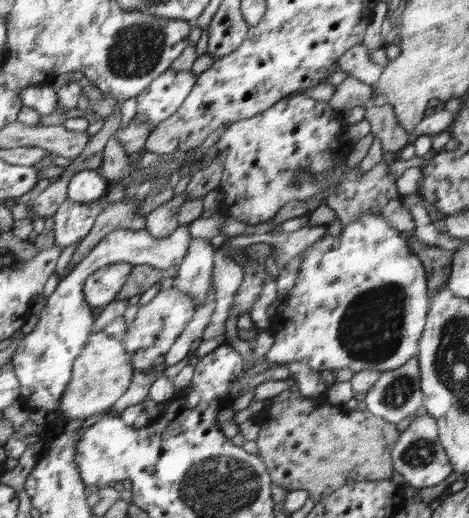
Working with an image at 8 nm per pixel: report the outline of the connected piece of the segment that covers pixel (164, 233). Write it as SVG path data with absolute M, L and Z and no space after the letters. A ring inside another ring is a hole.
M187 191L179 195L174 195L172 200L160 205L156 210L152 211L145 217L145 228L154 238L166 238L171 235L180 224L176 220L176 213L180 209L180 205L188 201Z

